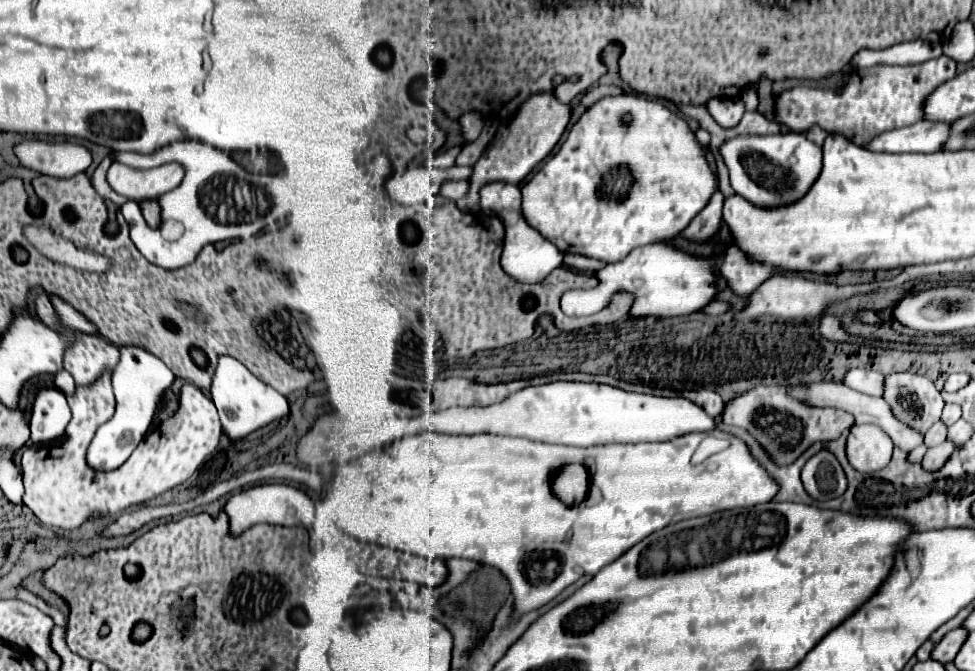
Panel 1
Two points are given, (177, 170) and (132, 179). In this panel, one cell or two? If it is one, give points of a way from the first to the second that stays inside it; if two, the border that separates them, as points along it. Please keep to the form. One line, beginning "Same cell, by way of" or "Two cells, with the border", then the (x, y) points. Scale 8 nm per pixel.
Same cell, by way of (147, 182)

